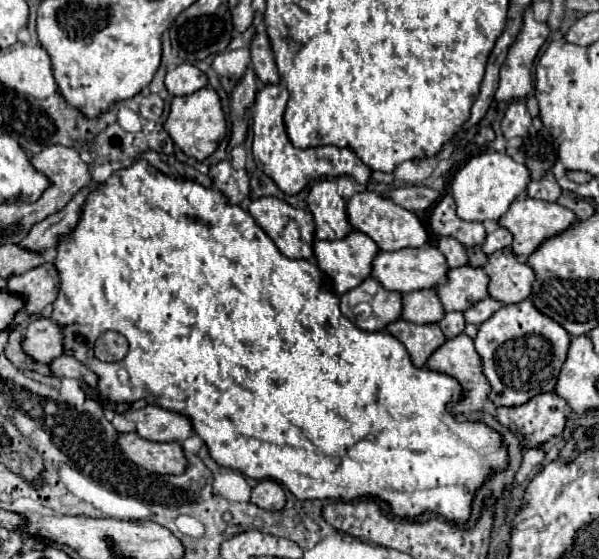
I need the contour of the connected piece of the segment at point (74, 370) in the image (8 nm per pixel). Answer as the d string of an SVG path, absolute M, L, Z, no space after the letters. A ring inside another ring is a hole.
M65 354L65 356L57 358L57 360L53 360L51 362L51 370L59 378L75 378L75 380L87 382L91 388L97 386L97 374L93 370L89 370L85 364L81 364L71 354Z

